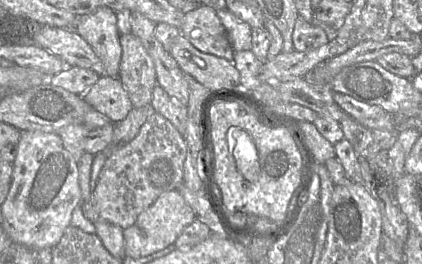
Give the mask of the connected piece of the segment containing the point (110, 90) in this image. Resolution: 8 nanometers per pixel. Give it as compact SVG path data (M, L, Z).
M101 76L81 97L114 124L123 121L133 108L118 77Z

